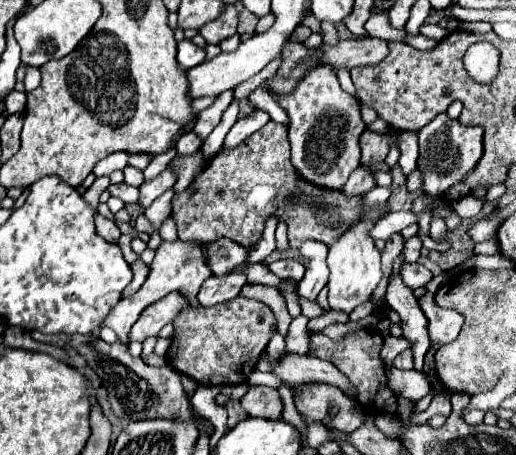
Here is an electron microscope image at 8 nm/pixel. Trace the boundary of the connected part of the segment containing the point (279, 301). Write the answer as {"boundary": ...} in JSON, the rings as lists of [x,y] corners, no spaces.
{"boundary":[[[245,284],[245,288],[241,290],[241,296],[247,298],[255,298],[261,300],[263,304],[267,304],[271,308],[271,312],[275,314],[277,320],[277,330],[281,332],[281,336],[287,336],[287,328],[291,324],[291,316],[287,312],[287,304],[285,304],[285,296],[281,290],[273,288],[273,286],[261,286],[261,284]]]}

